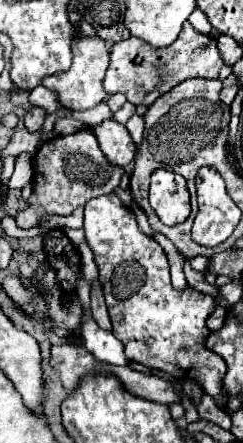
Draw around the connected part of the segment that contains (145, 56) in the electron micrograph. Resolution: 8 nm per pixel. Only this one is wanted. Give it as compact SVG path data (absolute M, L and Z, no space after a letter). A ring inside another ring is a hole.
M185 21L179 37L169 47L155 49L137 37L129 37L125 41L113 43L111 63L103 79L103 87L109 95L123 93L127 101L133 105L151 105L155 99L159 99L161 95L165 95L185 79L193 79L193 77L217 79L223 65L225 63L217 49L217 39L199 33L189 21Z

